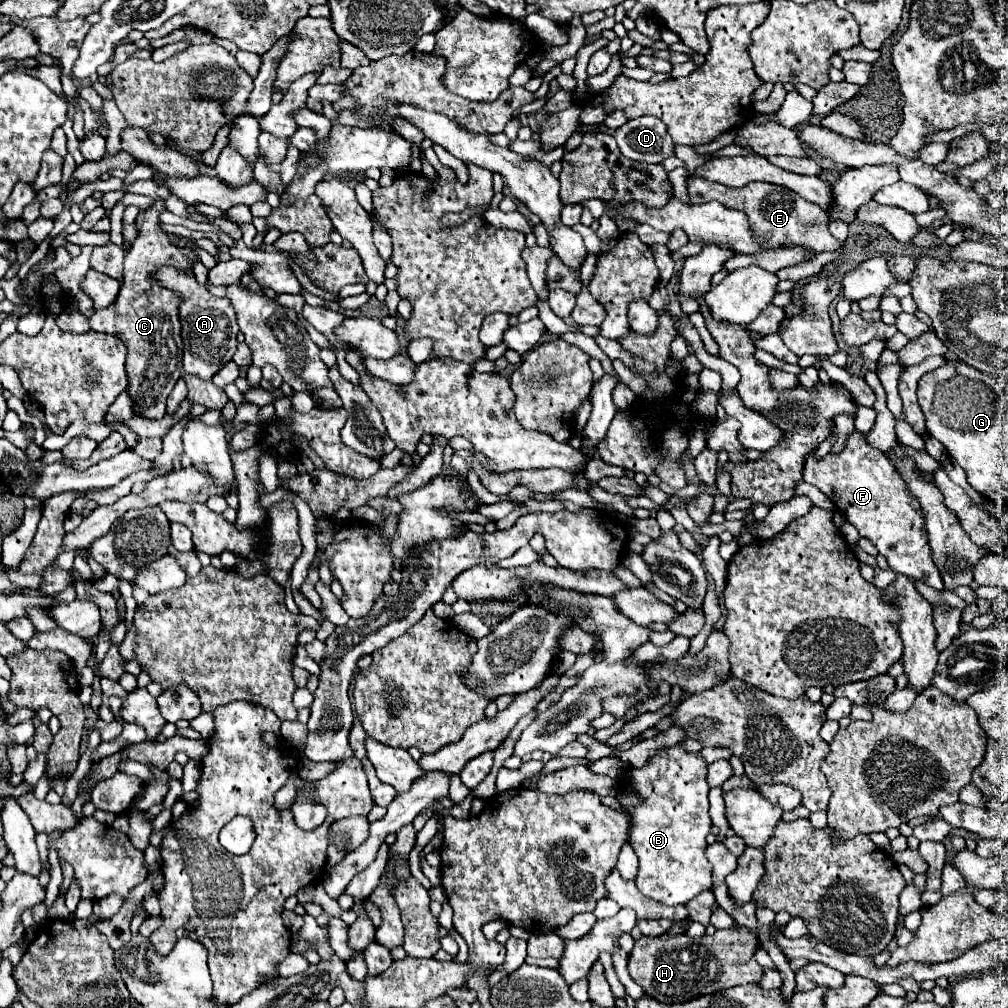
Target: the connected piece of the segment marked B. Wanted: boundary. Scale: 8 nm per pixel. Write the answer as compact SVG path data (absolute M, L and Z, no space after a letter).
M675 744L661 748L645 766L627 768L621 780L641 798L641 802L629 810L629 844L639 858L639 876L635 882L641 894L667 906L677 906L711 890L711 864L705 858L705 836L711 830L705 758Z

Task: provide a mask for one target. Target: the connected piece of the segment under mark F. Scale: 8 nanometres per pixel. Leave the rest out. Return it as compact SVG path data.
M853 432L841 454L827 454L823 460L807 456L803 480L817 486L839 512L859 530L859 534L871 540L879 554L883 554L889 566L913 580L925 582L927 586L943 592L943 580L931 560L931 548L925 532L925 520L919 500L907 490L903 476L895 464L885 458L883 452L871 448L861 432Z

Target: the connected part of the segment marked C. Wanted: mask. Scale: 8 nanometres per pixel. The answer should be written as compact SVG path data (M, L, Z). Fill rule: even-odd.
M155 200L155 206L141 210L137 216L139 236L135 238L131 250L125 256L125 278L115 302L107 308L99 308L89 316L89 326L95 332L113 334L121 338L127 346L127 392L133 402L133 412L145 418L161 420L165 416L165 400L171 394L175 382L183 374L183 342L179 324L179 296L175 292L161 288L151 272L161 264L191 266L195 254L190 249L177 248L171 244L167 234L159 228L159 214L163 210L163 200Z

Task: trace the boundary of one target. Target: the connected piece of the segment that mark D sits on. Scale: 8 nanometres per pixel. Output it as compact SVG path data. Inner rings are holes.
M655 116L627 120L613 132L613 136L623 156L635 162L659 164L661 160L673 156L675 144L667 134L667 126Z

